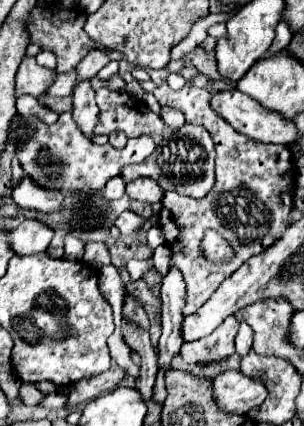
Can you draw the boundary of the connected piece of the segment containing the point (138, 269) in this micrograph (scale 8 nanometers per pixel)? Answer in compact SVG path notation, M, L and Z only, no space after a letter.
M152 258L144 261L134 261L134 259L131 259L127 263L126 268L131 272L132 280L135 281L141 278L152 266Z

